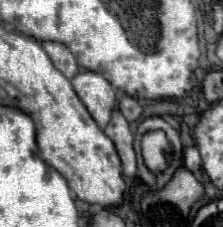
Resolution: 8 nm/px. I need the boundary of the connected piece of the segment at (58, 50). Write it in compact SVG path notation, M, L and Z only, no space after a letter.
M44 41L42 43L44 51L48 53L50 61L56 65L56 69L60 73L64 73L64 77L72 79L76 73L78 73L78 63L76 63L76 57L72 57L72 53L68 51L66 45L60 45L56 41Z

